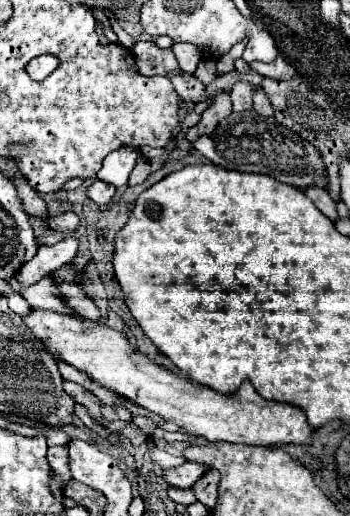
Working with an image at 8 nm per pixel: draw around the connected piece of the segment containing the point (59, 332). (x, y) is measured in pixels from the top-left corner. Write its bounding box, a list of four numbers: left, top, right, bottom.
[24,310,312,446]

